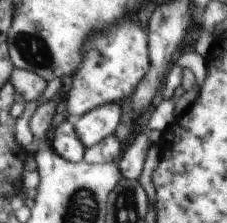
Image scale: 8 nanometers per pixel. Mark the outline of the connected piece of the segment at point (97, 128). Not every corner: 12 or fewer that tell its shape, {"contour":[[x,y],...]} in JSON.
{"contour":[[103,104],[73,120],[81,143],[92,148],[115,134],[119,104]]}

